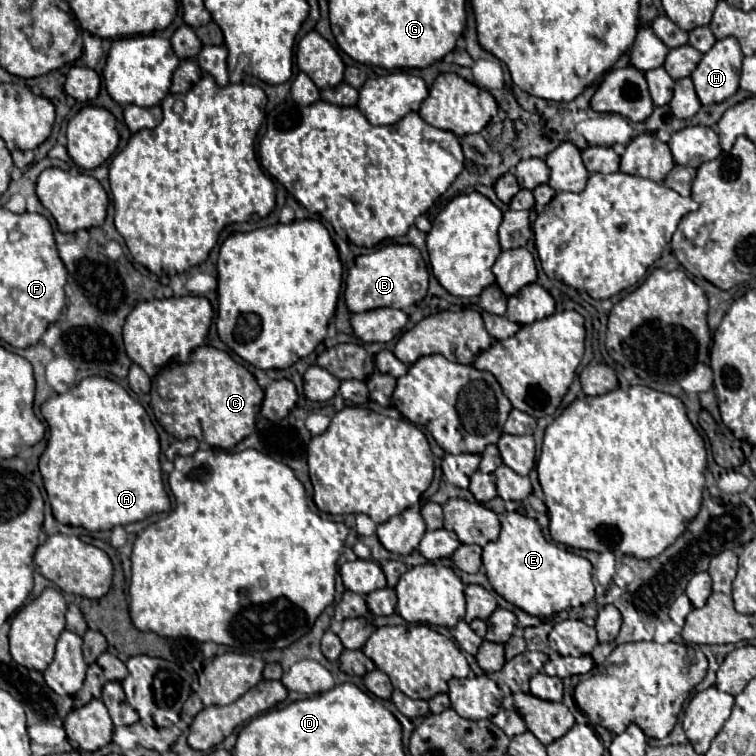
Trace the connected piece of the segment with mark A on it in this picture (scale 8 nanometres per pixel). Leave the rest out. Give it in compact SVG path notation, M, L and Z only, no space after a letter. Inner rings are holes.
M86 377L68 393L50 397L42 405L42 415L50 427L50 439L40 457L40 473L56 521L88 531L108 531L116 525L136 523L170 509L170 499L162 483L156 427L146 409L122 385L104 377Z

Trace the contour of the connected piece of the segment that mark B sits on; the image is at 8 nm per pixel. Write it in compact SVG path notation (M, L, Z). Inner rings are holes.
M386 245L374 253L360 255L346 279L346 305L352 313L364 313L378 307L408 309L420 303L428 291L428 269L414 245Z

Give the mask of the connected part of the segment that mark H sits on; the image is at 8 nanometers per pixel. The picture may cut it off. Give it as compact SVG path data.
M720 39L704 53L692 81L702 105L712 105L728 99L736 93L742 67L742 51L736 39Z

